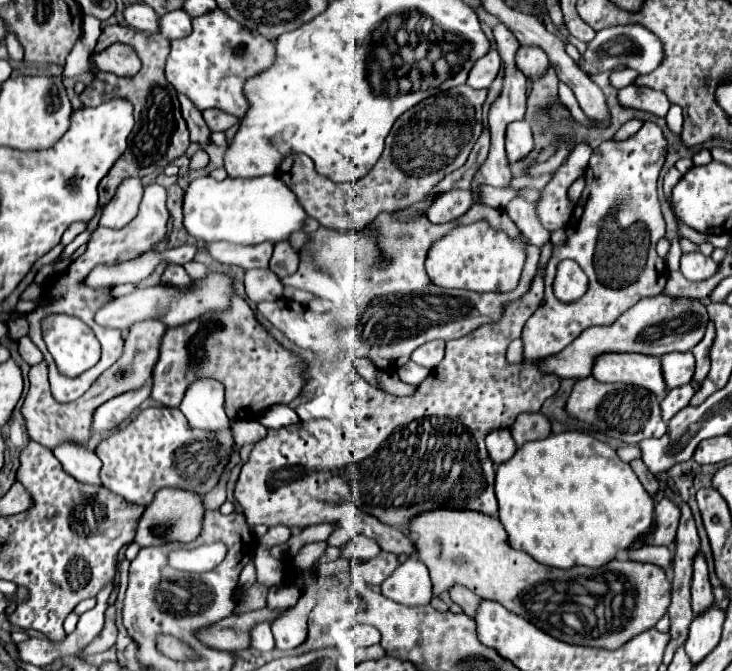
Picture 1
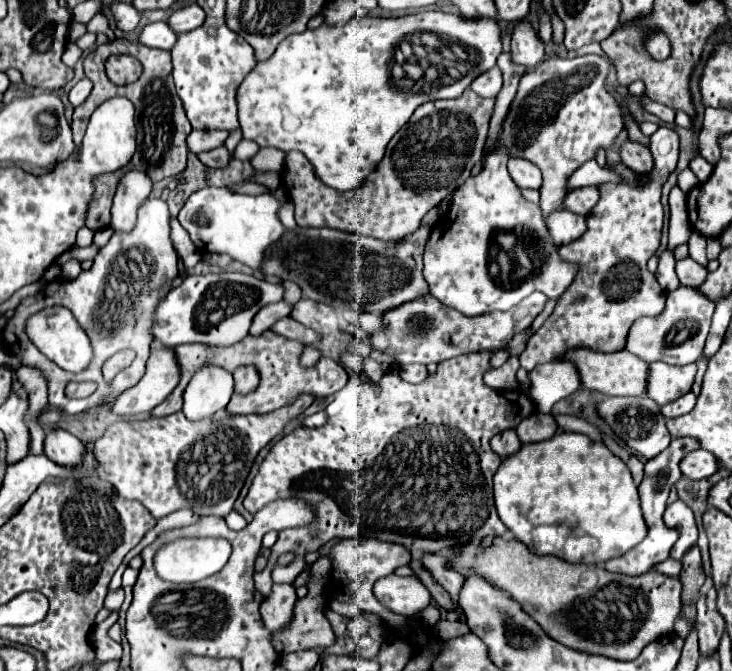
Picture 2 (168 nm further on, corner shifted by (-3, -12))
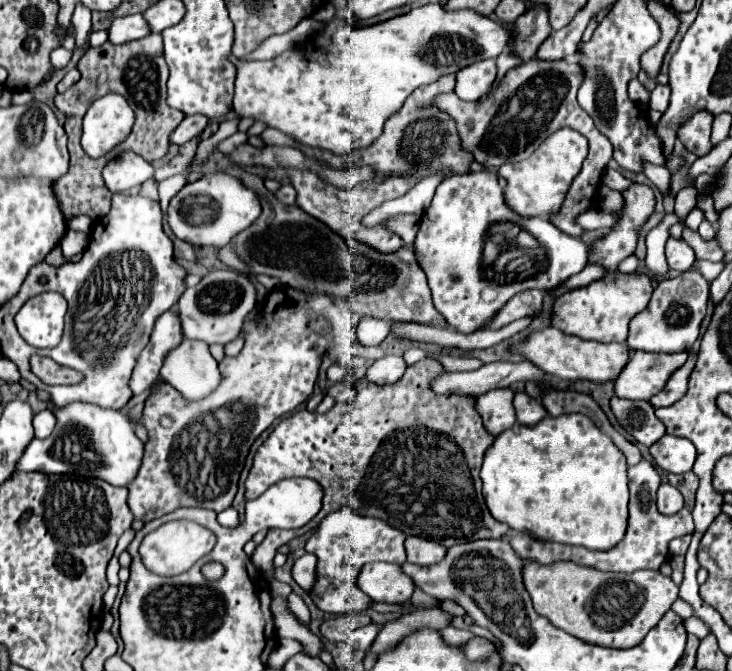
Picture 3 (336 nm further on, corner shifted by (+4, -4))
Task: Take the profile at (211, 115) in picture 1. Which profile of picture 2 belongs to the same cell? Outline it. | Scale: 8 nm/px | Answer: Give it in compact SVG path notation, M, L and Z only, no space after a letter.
M193 130L189 136L187 136L187 146L189 146L189 152L193 154L199 154L203 150L213 150L217 146L223 146L225 138L229 136L229 132L223 132L223 130Z

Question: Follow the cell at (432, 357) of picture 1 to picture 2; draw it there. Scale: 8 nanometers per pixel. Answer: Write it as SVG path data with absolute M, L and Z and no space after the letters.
M407 364L399 370L399 376L407 382L413 382L413 384L419 384L423 382L427 376L429 376L429 370L425 364Z

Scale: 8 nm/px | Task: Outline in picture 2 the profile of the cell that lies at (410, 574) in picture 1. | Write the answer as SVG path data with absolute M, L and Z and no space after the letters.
M389 574L375 584L373 592L385 608L407 618L419 614L431 602L429 590L421 584L417 576L401 578L397 574Z

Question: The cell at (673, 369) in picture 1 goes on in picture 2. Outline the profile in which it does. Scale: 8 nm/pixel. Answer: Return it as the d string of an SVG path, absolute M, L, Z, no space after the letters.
M663 362L649 364L649 378L647 378L647 396L653 398L659 406L667 404L683 396L683 392L691 390L695 378L695 364L687 366L669 366Z

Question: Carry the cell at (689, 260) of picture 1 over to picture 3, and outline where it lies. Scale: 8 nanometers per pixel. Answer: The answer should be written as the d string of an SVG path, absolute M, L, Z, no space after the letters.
M668 238L666 242L666 262L670 268L686 272L694 264L694 250L684 242L676 238Z

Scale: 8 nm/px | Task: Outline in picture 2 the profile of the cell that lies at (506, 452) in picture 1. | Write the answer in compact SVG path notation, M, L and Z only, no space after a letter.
M505 430L491 438L491 450L495 450L501 458L519 452L519 448L521 448L521 442L519 442L515 430Z

